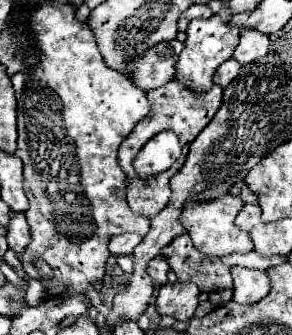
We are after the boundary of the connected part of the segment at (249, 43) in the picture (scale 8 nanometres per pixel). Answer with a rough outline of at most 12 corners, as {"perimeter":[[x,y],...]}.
{"perimeter":[[241,29],[233,59],[241,65],[267,55],[269,37]]}

